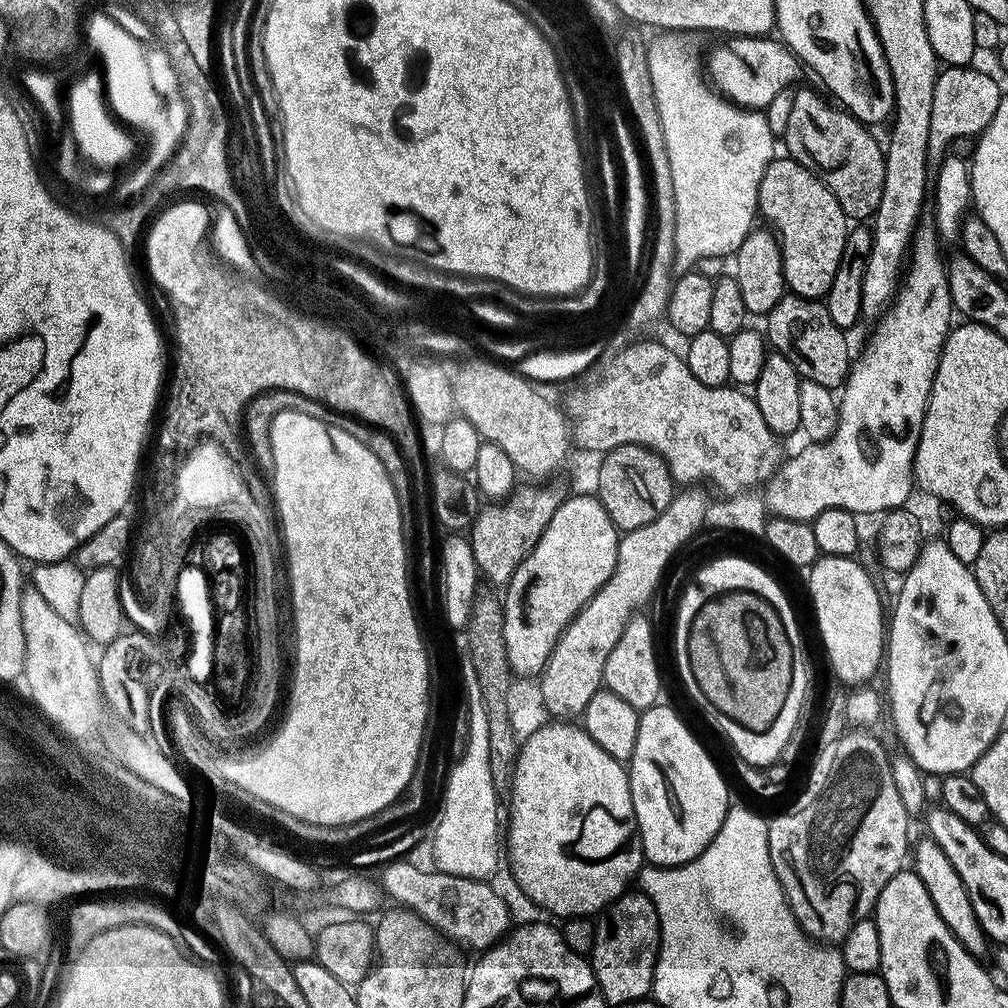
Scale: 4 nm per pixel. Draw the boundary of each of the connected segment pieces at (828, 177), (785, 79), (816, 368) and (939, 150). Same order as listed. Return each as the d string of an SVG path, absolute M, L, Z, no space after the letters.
M799 89L794 98L794 106L790 106L790 120L786 122L786 130L782 137L782 144L788 147L787 155L806 166L822 183L838 198L838 206L847 214L849 221L868 222L873 219L882 202L882 194L886 186L885 149L871 136L869 129L860 123L851 113L841 111L838 113L823 100L816 92L810 89Z
M739 35L731 37L728 41L729 44L720 44L711 52L708 64L706 60L706 72L711 85L725 99L731 100L741 108L767 109L771 99L782 90L795 85L794 82L801 72L804 72L799 58L781 39L772 36Z
M785 294L778 306L768 312L766 323L767 343L775 351L790 358L801 378L833 390L839 389L848 379L850 356L848 360L848 340L844 337L847 335L845 329L838 327L834 318L830 318L827 303Z
M948 66L937 75L934 82L934 102L930 106L930 130L928 131L928 159L939 162L955 140L967 136L979 137L984 127L994 118L1002 95L1000 84L988 72L977 66Z

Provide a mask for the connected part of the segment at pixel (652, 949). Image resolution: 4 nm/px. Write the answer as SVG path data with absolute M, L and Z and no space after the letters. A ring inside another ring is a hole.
M629 890L599 913L594 950L590 957L596 985L609 1006L626 1006L652 991L656 959L660 953L660 923L656 907L645 892Z

